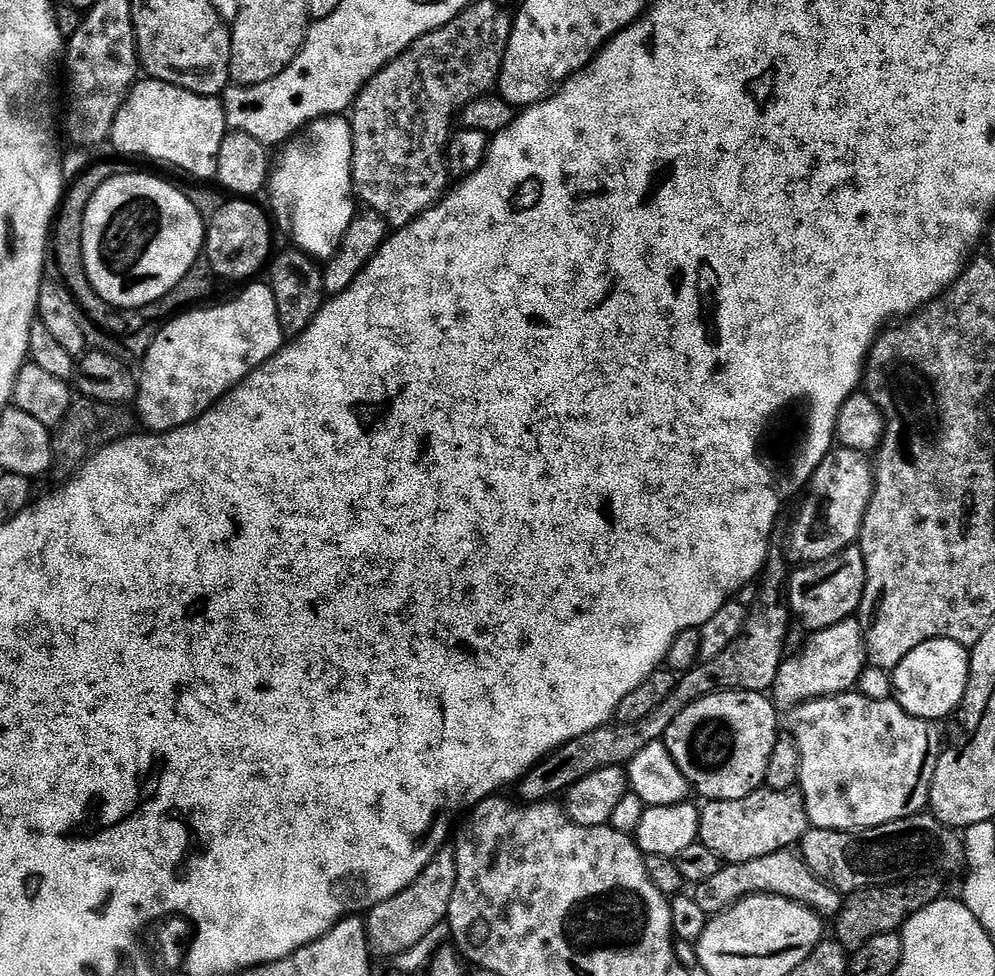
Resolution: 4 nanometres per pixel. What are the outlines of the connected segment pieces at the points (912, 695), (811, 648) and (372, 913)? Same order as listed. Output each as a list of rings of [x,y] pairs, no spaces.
[[[927,640],[921,644],[914,644],[906,654],[906,658],[902,658],[902,662],[898,662],[896,667],[891,669],[890,676],[892,676],[892,688],[896,691],[894,699],[902,706],[902,710],[913,713],[920,720],[931,721],[933,719],[931,708],[940,708],[951,700],[956,706],[964,703],[970,679],[970,652],[965,645],[953,640]]]
[[[859,619],[843,620],[829,628],[823,628],[811,633],[807,637],[801,652],[785,655],[780,662],[780,669],[774,678],[770,689],[770,696],[781,709],[791,710],[798,704],[805,704],[808,700],[821,700],[824,696],[835,696],[857,687],[860,671],[866,668],[866,649],[862,643],[862,625]]]
[[[445,846],[436,852],[436,857],[424,867],[415,882],[394,894],[394,898],[373,906],[366,916],[368,946],[373,953],[377,957],[400,957],[426,938],[435,927],[445,923],[456,889],[456,874],[455,849]]]

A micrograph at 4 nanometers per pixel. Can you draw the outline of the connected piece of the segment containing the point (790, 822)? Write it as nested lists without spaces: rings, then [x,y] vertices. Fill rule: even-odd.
[[[757,787],[746,798],[714,800],[703,805],[700,813],[700,839],[721,861],[729,864],[750,862],[766,854],[791,849],[809,831],[804,796],[799,787]]]

